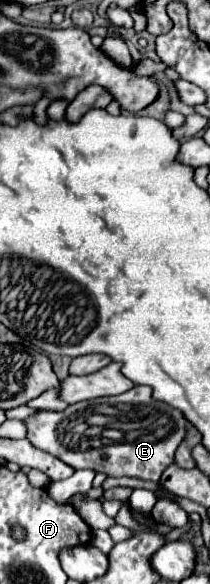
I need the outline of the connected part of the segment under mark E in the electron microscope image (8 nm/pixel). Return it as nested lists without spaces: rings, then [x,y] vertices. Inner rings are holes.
[[[136,385],[116,397],[68,405],[58,413],[38,411],[26,419],[32,445],[52,453],[74,469],[94,469],[110,477],[138,477],[154,483],[158,483],[164,469],[174,463],[174,451],[184,439],[186,423],[180,411],[152,399],[152,389],[146,385]],[[92,425],[106,429],[92,429]],[[98,435],[106,437],[106,443],[100,447]]]

